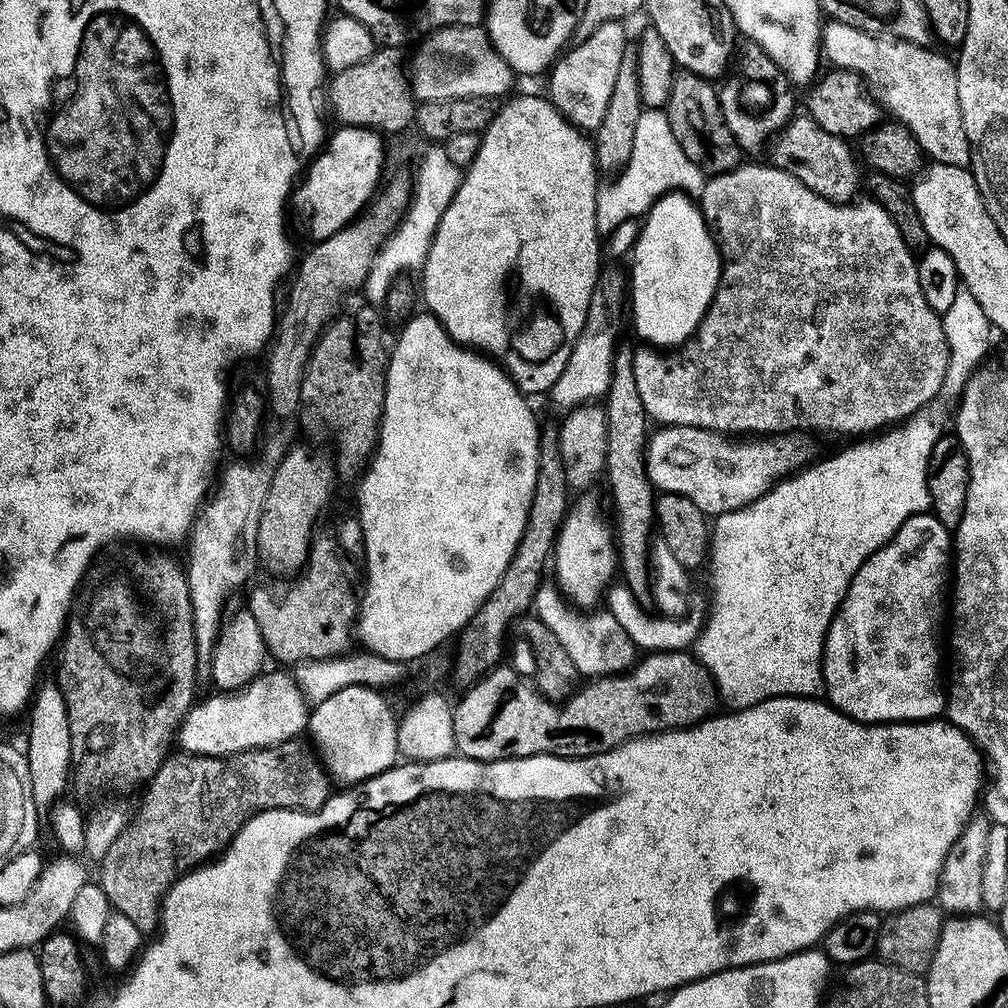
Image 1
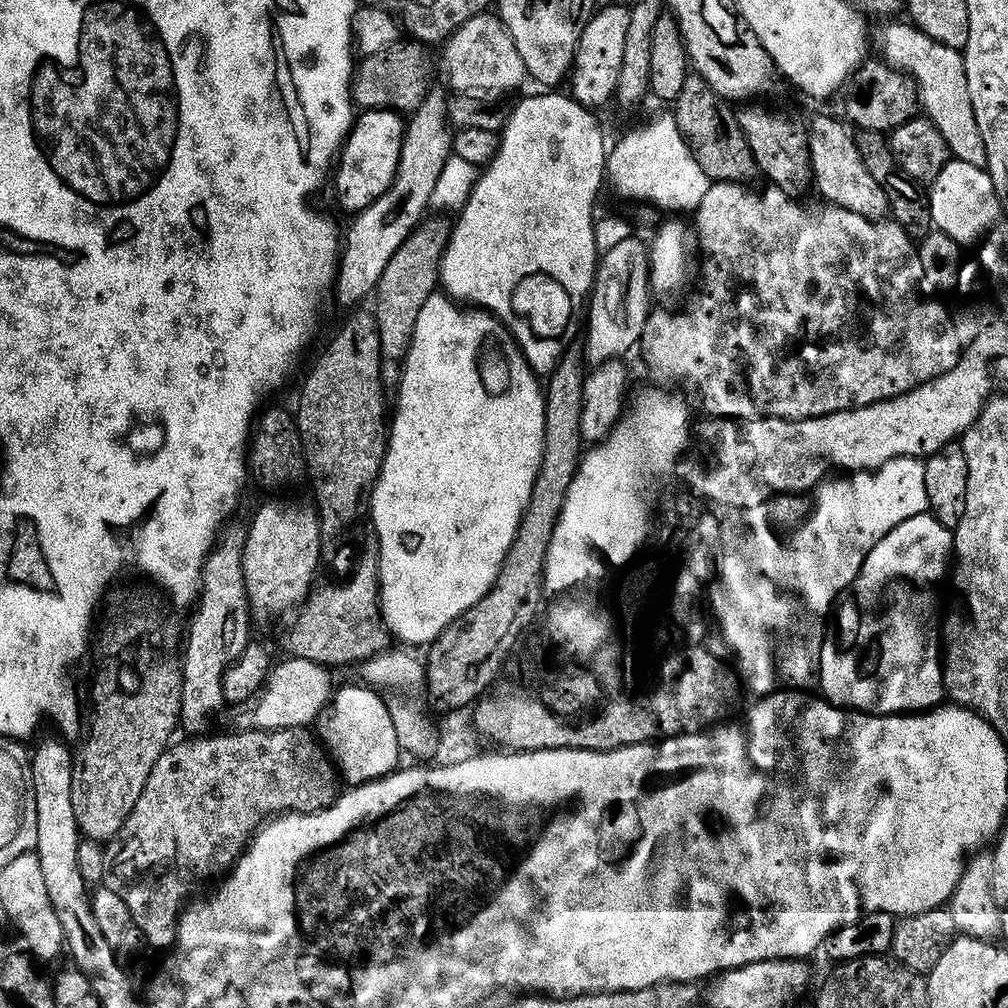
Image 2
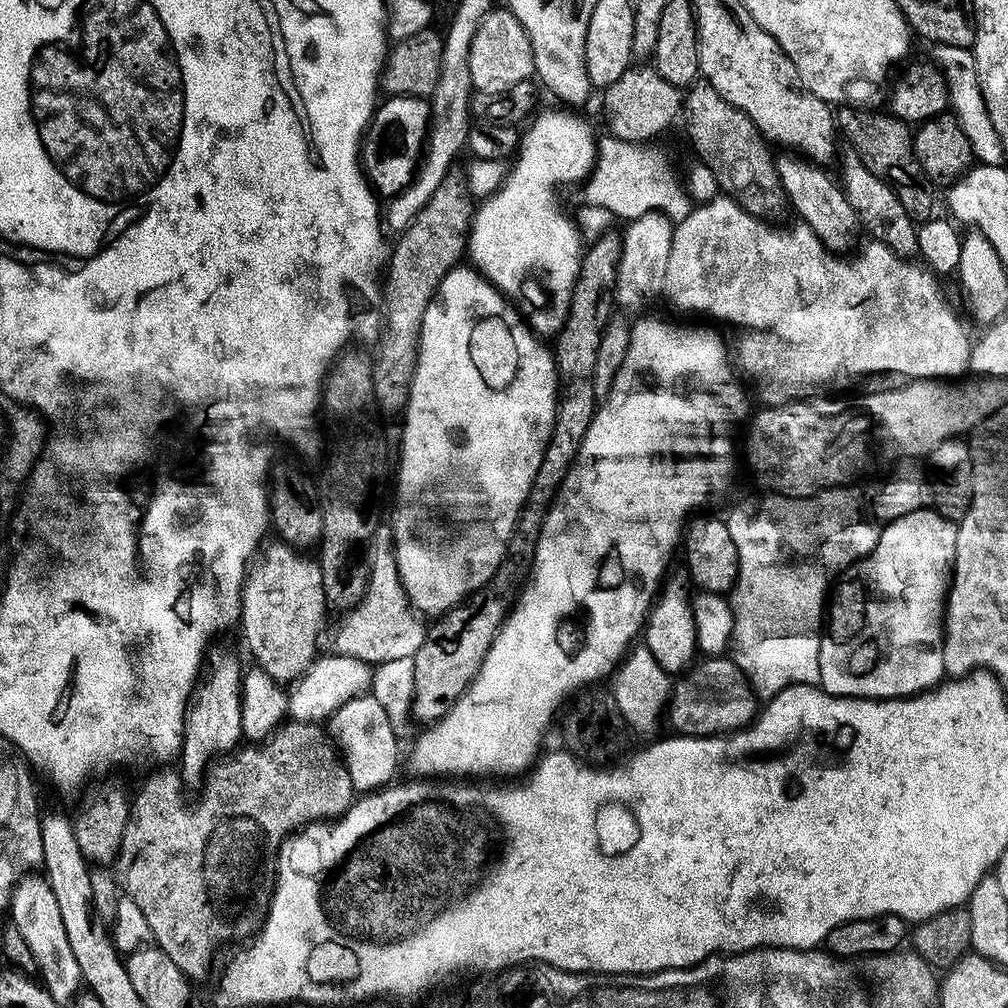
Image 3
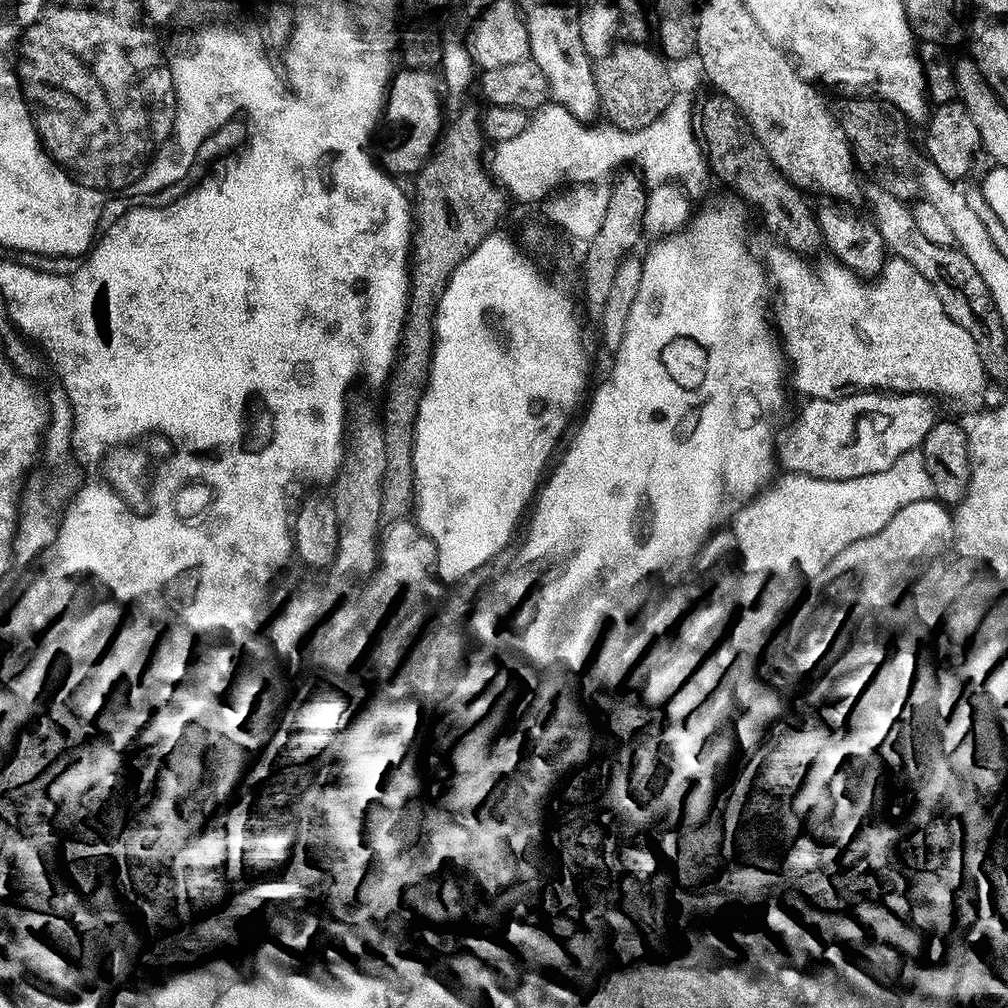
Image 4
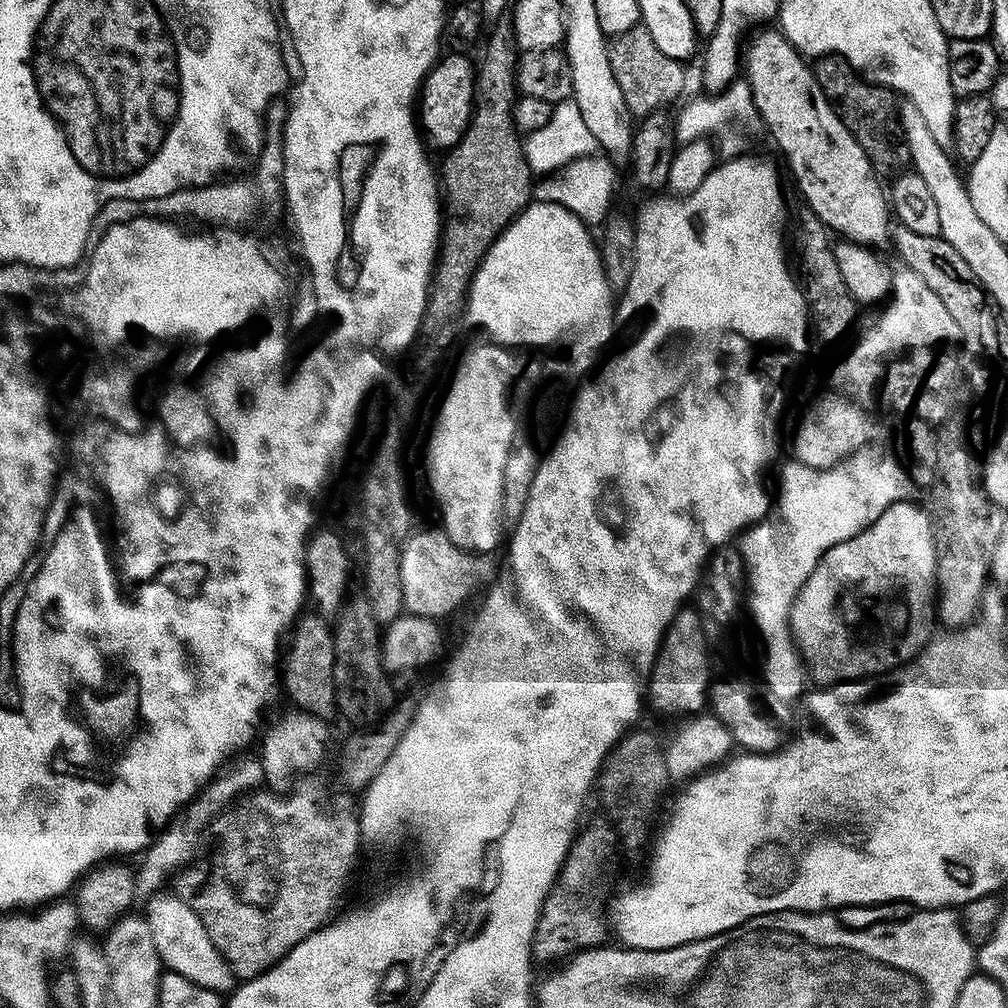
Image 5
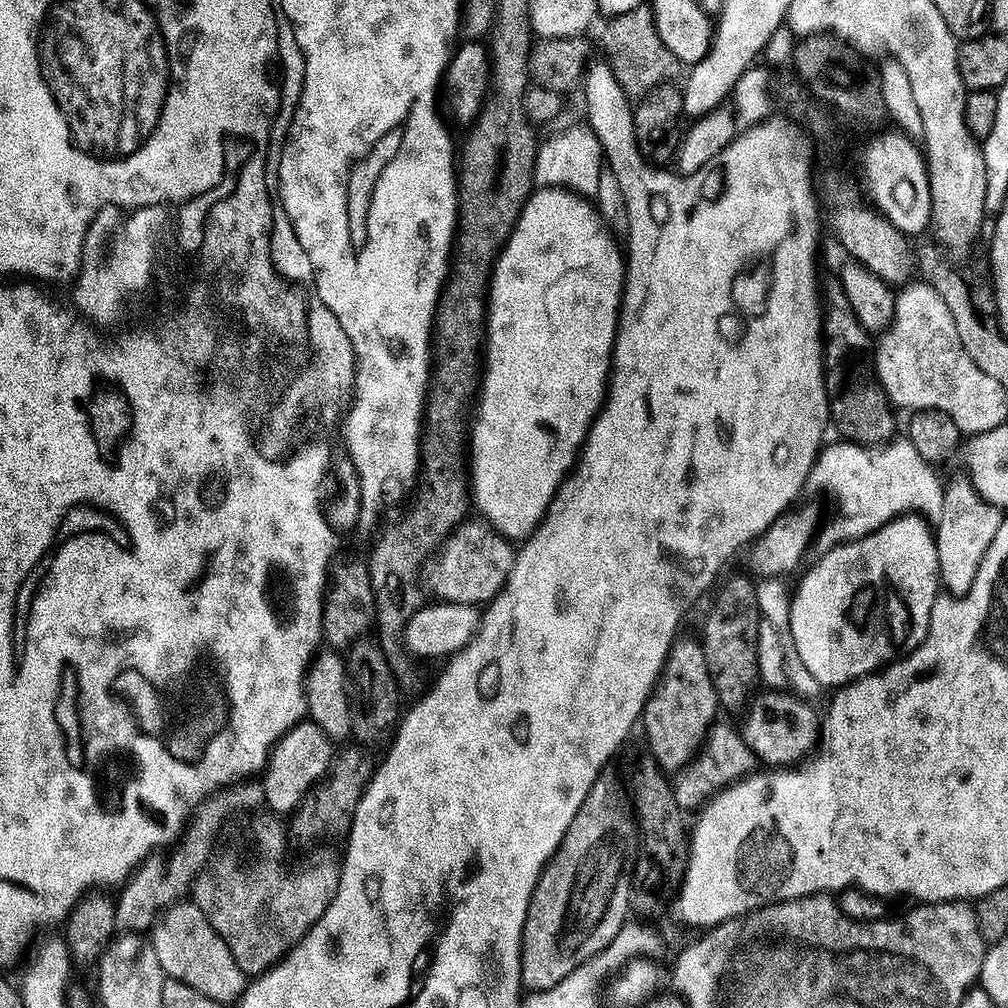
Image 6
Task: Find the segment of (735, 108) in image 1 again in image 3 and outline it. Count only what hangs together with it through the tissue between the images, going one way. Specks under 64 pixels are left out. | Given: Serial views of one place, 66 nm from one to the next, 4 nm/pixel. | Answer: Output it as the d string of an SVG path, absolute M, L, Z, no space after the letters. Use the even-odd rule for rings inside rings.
M780 154L775 157L776 169L780 184L784 187L785 195L796 207L796 212L803 223L814 230L814 234L832 252L837 254L847 253L847 248L856 240L856 231L861 231L862 225L854 206L844 197L843 189L824 173L821 165L799 155Z

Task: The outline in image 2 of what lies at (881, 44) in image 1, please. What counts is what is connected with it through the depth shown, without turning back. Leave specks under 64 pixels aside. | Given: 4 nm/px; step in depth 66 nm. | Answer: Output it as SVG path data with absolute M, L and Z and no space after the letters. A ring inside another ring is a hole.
M898 22L885 28L882 34L885 63L891 67L901 68L916 81L919 105L925 117L938 129L948 146L949 153L957 160L982 166L987 161L987 156L981 134L977 130L973 104L970 102L963 53L930 38L923 29L917 28L914 24L908 24Z

